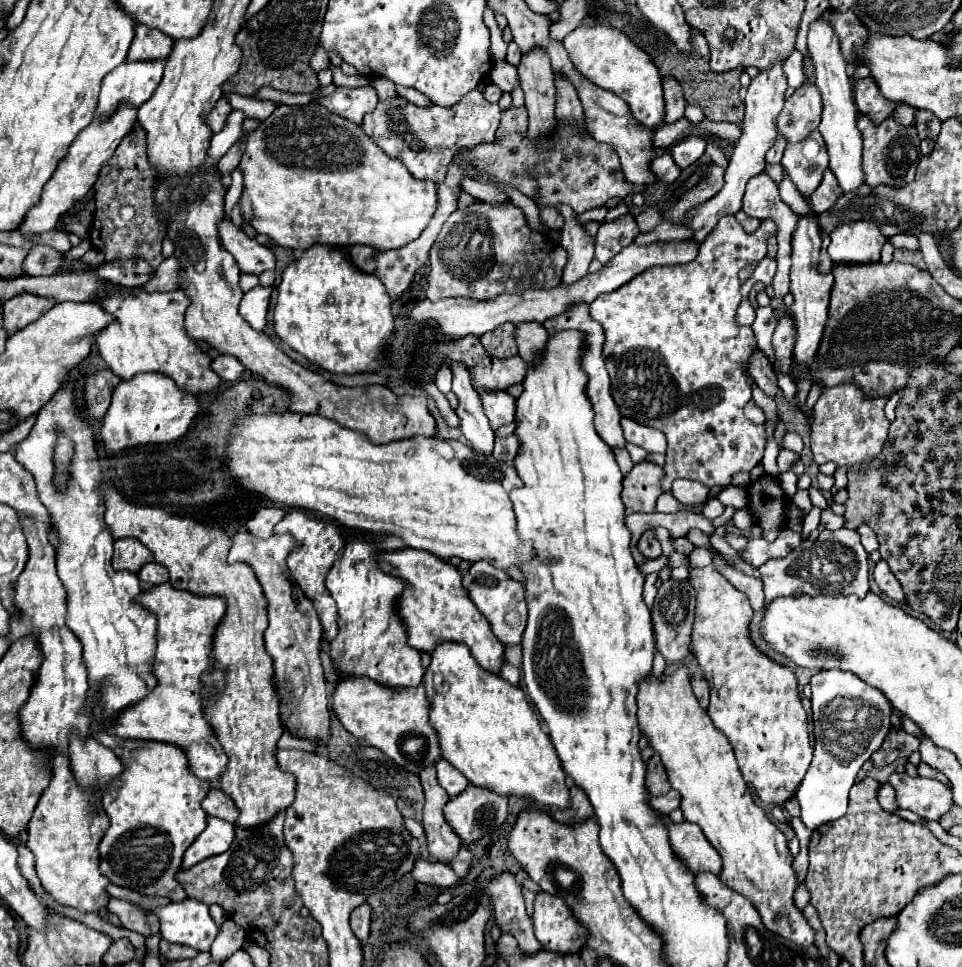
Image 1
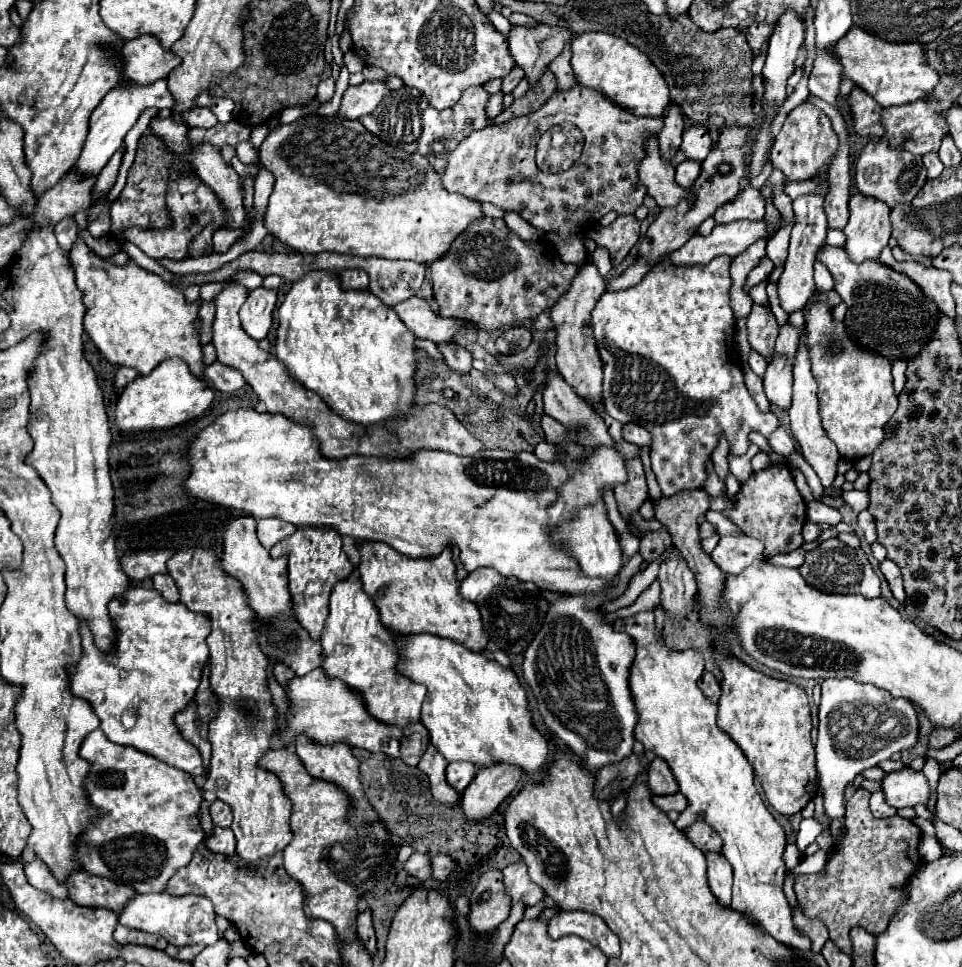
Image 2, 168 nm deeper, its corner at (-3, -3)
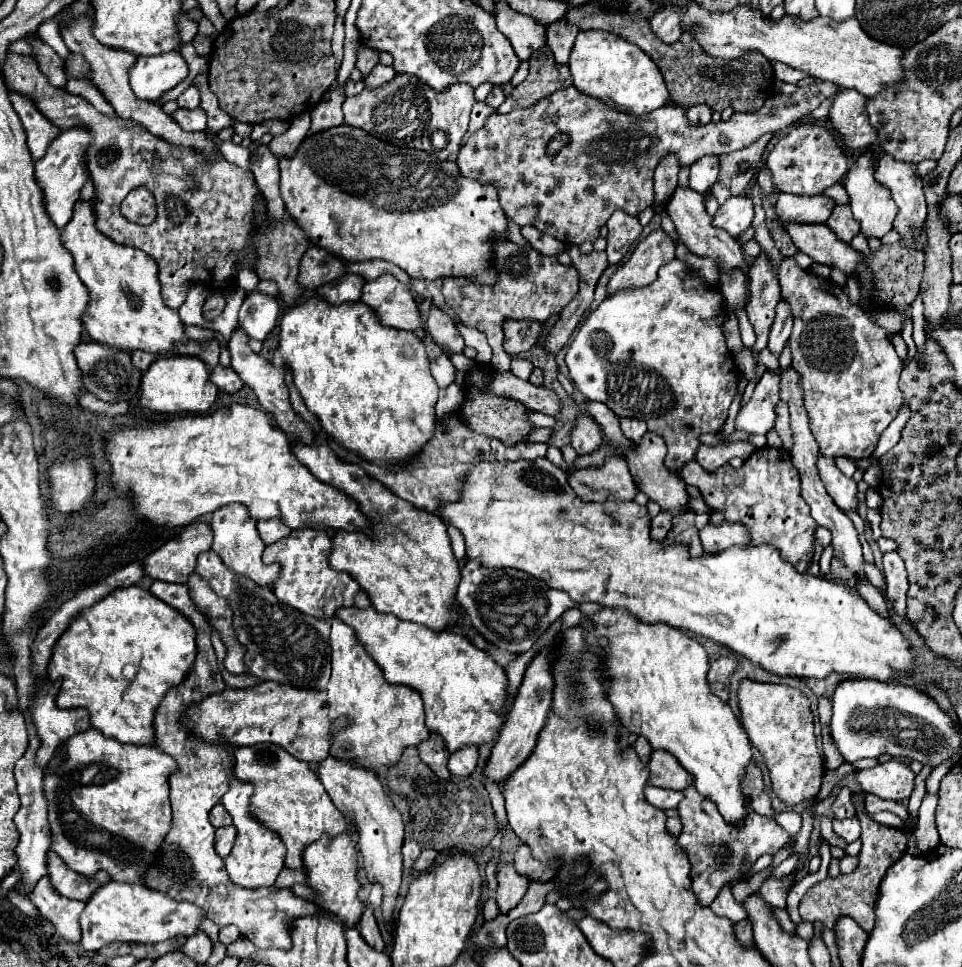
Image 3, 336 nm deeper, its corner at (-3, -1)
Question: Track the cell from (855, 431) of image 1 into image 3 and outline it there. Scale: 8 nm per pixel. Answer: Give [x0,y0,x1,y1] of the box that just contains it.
[779,258,903,460]

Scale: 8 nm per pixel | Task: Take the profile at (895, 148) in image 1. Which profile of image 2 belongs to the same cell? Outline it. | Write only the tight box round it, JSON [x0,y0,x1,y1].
[855,140,927,208]

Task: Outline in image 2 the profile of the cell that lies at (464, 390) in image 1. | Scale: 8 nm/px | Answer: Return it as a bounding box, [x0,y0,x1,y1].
[437,342,471,374]

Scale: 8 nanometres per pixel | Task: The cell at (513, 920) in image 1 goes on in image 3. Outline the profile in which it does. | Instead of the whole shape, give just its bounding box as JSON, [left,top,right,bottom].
[513,844,553,882]

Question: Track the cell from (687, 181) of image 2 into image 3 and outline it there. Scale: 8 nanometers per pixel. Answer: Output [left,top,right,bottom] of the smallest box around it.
[689,156,719,194]

